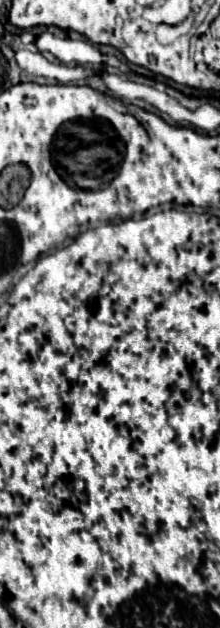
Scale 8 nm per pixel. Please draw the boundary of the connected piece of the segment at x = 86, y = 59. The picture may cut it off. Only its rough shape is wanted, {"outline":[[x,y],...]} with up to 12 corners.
{"outline":[[38,36],[39,52],[61,63],[119,67],[115,57],[101,55],[83,40]]}

